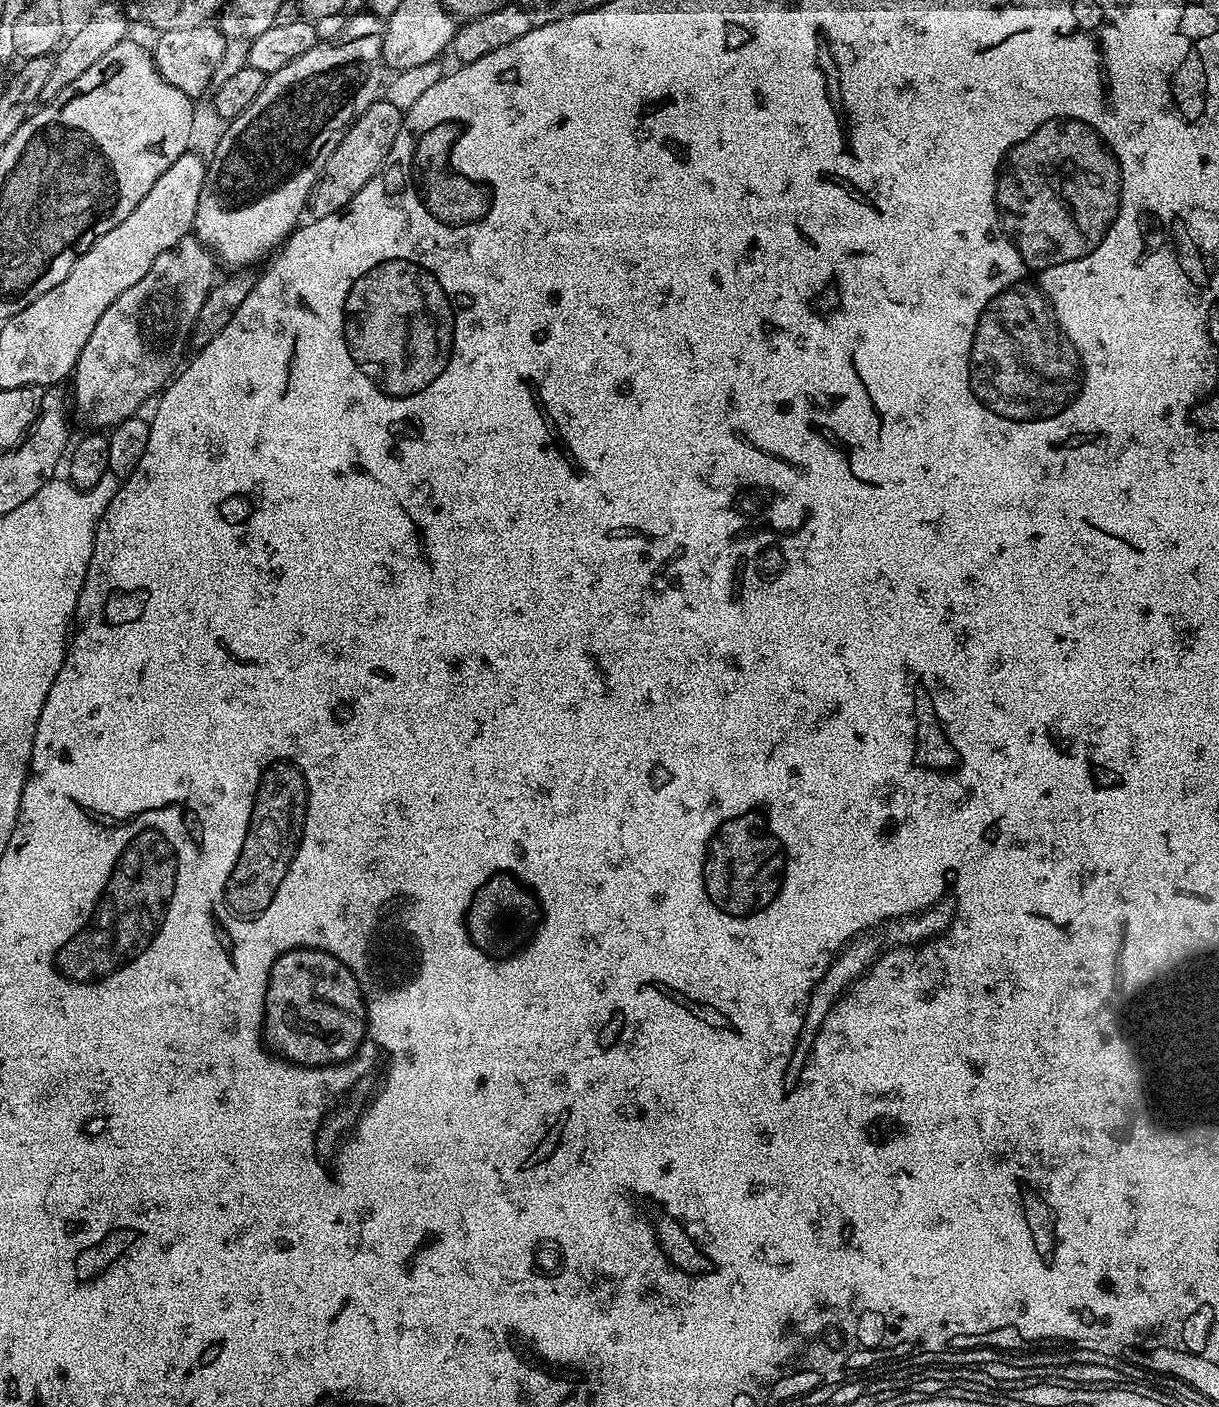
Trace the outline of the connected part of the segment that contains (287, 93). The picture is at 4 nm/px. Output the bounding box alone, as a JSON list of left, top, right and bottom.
[194,35,386,269]

